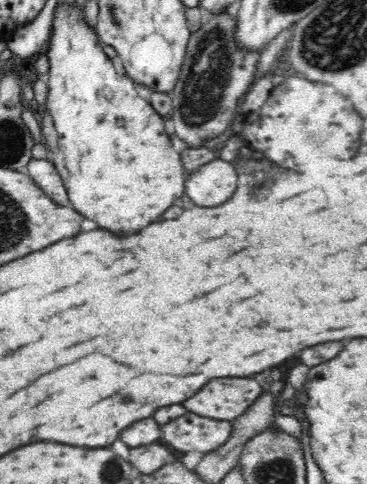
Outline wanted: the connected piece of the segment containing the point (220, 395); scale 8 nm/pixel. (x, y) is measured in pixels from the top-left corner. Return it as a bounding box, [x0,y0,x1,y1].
[184,378,262,421]

